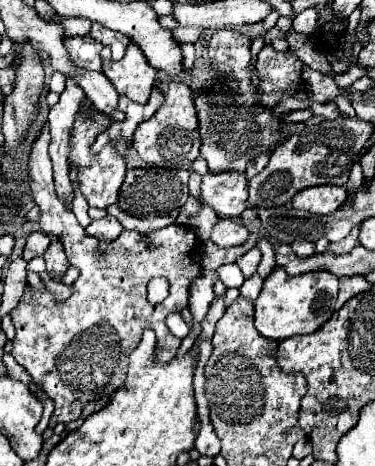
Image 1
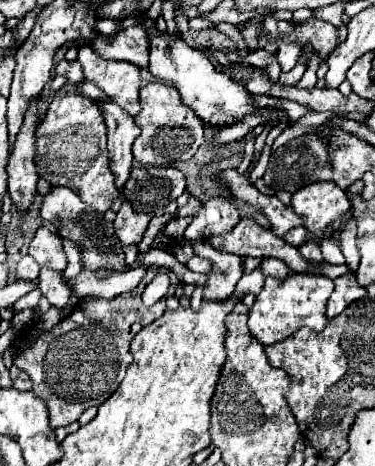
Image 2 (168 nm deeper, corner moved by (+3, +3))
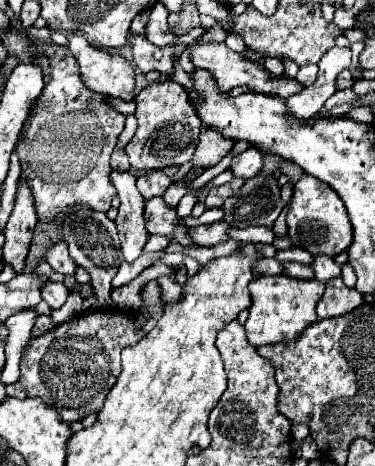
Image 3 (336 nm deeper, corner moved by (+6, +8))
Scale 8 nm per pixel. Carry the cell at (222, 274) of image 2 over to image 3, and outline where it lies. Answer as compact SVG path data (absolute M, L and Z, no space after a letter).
M163 198L145 200L143 216L145 216L145 226L147 226L149 234L163 234L163 236L173 234L179 244L185 244L185 246L193 244L193 240L189 240L189 234L187 234L189 228L175 224L179 216L173 208L169 208L165 204Z

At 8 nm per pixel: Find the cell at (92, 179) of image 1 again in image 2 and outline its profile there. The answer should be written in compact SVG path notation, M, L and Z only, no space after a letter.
M66 93L54 95L38 131L36 165L38 175L50 185L66 185L96 211L108 211L112 201L120 195L116 189L116 177L112 177L110 161L106 153L106 123L98 105L84 95Z

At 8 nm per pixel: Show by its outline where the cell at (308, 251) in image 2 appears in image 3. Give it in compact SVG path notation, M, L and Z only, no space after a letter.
M315 256L313 258L313 270L315 270L315 278L321 282L341 276L341 268L329 256Z

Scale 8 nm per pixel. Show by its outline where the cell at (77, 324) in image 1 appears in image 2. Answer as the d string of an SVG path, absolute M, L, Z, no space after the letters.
M146 265L146 275L134 291L120 293L114 299L84 297L78 309L64 317L60 323L56 323L50 331L32 335L32 325L26 327L20 337L14 339L14 365L30 375L34 383L32 391L48 405L52 429L78 421L78 417L88 407L102 405L118 389L120 381L124 379L126 365L132 357L130 341L140 329L156 321L166 309L166 299L152 307L146 307L140 299L140 293L148 285L148 279L154 279L154 275L160 271L166 271L170 275L170 293L174 295L180 283L176 273L168 267Z

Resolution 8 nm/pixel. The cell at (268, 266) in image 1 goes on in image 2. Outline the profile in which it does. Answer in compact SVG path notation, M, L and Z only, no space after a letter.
M266 257L266 259L262 259L262 263L260 263L260 269L262 269L262 273L264 273L264 277L268 277L268 275L274 275L274 277L286 277L288 273L290 273L290 269L288 267L284 267L284 263L282 261L278 261L278 259L272 259L272 257Z

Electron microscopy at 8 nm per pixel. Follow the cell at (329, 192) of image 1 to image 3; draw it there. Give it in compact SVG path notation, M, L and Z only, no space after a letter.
M301 176L295 184L287 212L287 226L291 244L305 248L313 256L337 256L339 252L347 250L353 240L353 226L343 206L343 200L331 186L313 176Z

